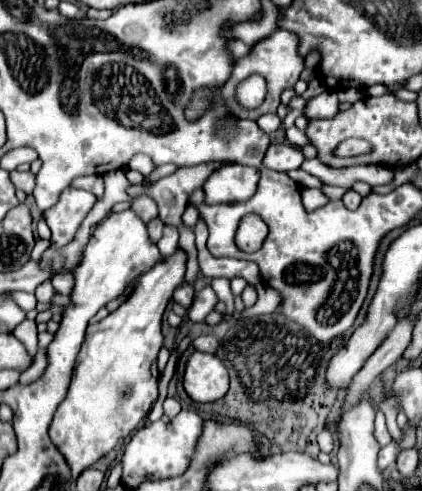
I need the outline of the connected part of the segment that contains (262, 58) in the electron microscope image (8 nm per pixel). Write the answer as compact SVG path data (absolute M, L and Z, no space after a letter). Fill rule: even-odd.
M277 30L277 32L271 34L269 38L261 40L259 44L255 44L249 56L237 60L235 70L233 70L229 82L227 82L227 84L221 88L221 92L219 92L219 94L227 100L227 106L231 108L231 112L233 112L237 118L257 120L259 116L277 110L277 106L279 106L279 102L281 102L281 100L279 100L281 92L283 92L285 88L289 88L289 86L295 86L295 82L299 80L299 74L301 74L303 68L305 68L305 58L297 52L297 48L299 48L299 36L297 36L297 34L287 32L287 30ZM251 74L259 74L259 76L263 76L265 82L267 82L267 96L265 96L261 108L257 108L257 110L245 110L245 108L241 108L241 104L237 104L237 100L235 100L235 88L237 88L237 84L243 82L243 80L245 80L247 76L251 76Z

